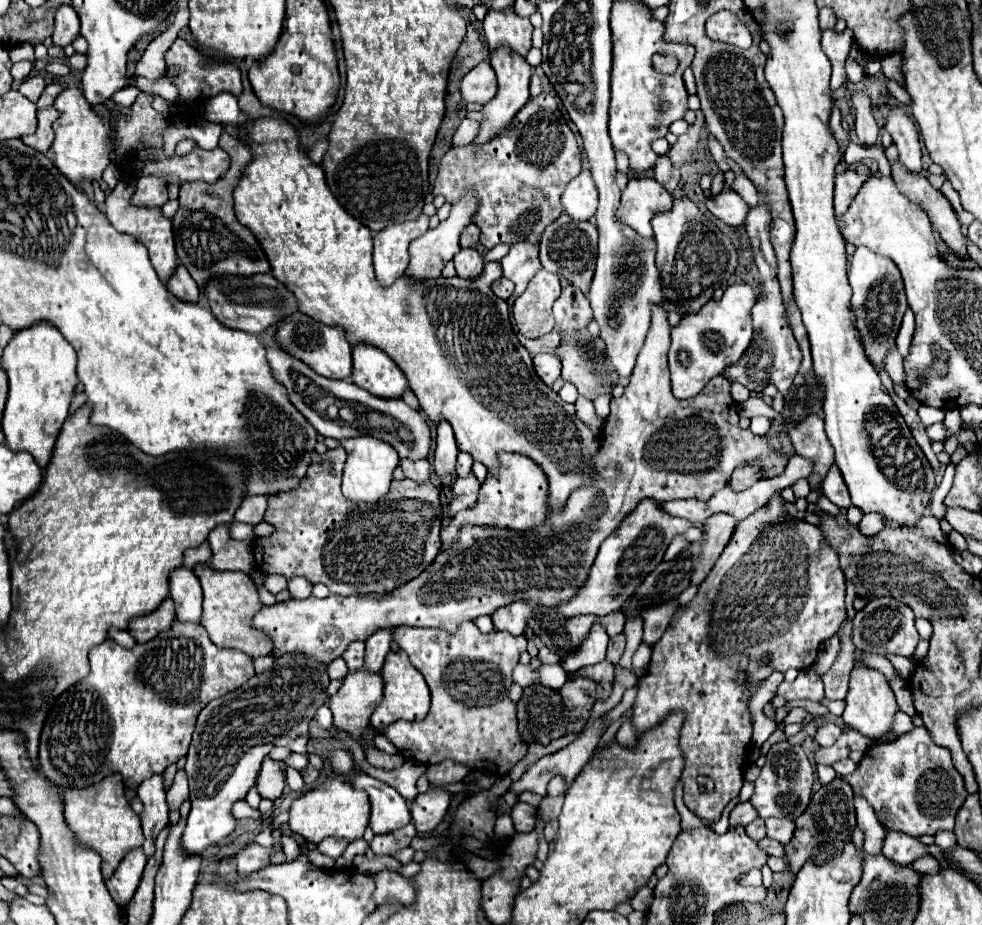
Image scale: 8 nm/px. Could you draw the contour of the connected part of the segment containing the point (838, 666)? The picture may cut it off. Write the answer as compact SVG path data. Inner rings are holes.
M846 620L842 628L844 628L844 634L842 634L840 656L822 678L824 688L826 688L826 698L832 698L832 700L842 700L846 696L848 676L854 668L854 644L850 640L850 620Z

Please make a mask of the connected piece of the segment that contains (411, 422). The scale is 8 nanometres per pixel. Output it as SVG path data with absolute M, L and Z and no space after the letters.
M274 328L262 332L260 336L268 352L268 362L276 378L286 386L292 404L306 416L306 420L310 420L310 424L314 424L314 428L322 436L336 440L372 436L378 440L386 440L390 446L398 450L400 456L408 456L414 460L428 456L430 448L428 424L424 416L412 410L404 400L378 400L376 396L370 396L370 392L358 388L352 380L322 378L300 360L286 356L286 352L282 352L278 344L274 344Z

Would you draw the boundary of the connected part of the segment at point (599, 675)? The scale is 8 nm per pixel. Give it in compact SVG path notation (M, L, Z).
M598 662L598 664L585 666L576 672L570 674L570 678L576 678L578 674L590 678L590 680L596 680L596 682L612 682L614 678L614 668L610 662Z

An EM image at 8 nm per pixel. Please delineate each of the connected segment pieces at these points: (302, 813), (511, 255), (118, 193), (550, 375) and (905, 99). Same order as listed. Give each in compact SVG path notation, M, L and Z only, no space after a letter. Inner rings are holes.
M328 778L302 798L294 800L290 806L290 830L298 836L302 836L306 842L320 844L324 838L344 838L348 842L354 842L362 838L364 828L368 826L370 816L370 800L364 792L356 792L346 780L342 778Z
M526 242L514 244L510 252L500 260L500 264L502 264L504 278L516 284L514 294L507 300L509 304L513 304L516 298L526 290L532 276L542 268L538 260L538 246L526 244Z
M118 182L116 188L112 190L112 194L106 198L106 216L118 232L136 238L138 242L142 242L148 248L150 262L152 262L158 278L166 284L178 266L178 256L174 250L174 238L172 238L172 222L168 218L164 218L160 208L134 208L128 202L132 192L134 192L132 182Z
M534 354L532 360L534 360L534 368L544 384L552 386L560 378L562 364L556 354Z
M890 80L890 82L888 82L888 90L890 90L890 94L892 94L898 102L902 102L904 106L910 106L910 94L908 94L900 84L896 84L894 80Z

